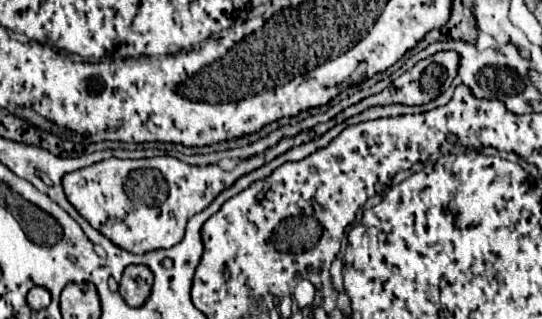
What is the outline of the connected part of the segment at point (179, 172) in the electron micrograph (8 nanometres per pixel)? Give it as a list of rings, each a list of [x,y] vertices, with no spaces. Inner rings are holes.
[[[302,134],[294,138],[282,138],[276,146],[238,162],[228,172],[222,170],[218,164],[190,166],[172,156],[154,156],[142,160],[108,158],[92,166],[68,172],[62,178],[62,186],[68,202],[92,228],[96,228],[122,250],[128,250],[132,254],[144,254],[150,250],[170,248],[178,244],[184,238],[184,224],[188,222],[188,218],[202,212],[224,188],[228,188],[228,184],[232,184],[232,180],[236,180],[236,176],[252,172],[252,168],[260,168],[268,160],[274,160],[286,150],[298,146],[300,140]],[[156,168],[162,172],[162,176]],[[116,176],[120,176],[120,180]],[[122,176],[126,176],[126,182]]]

